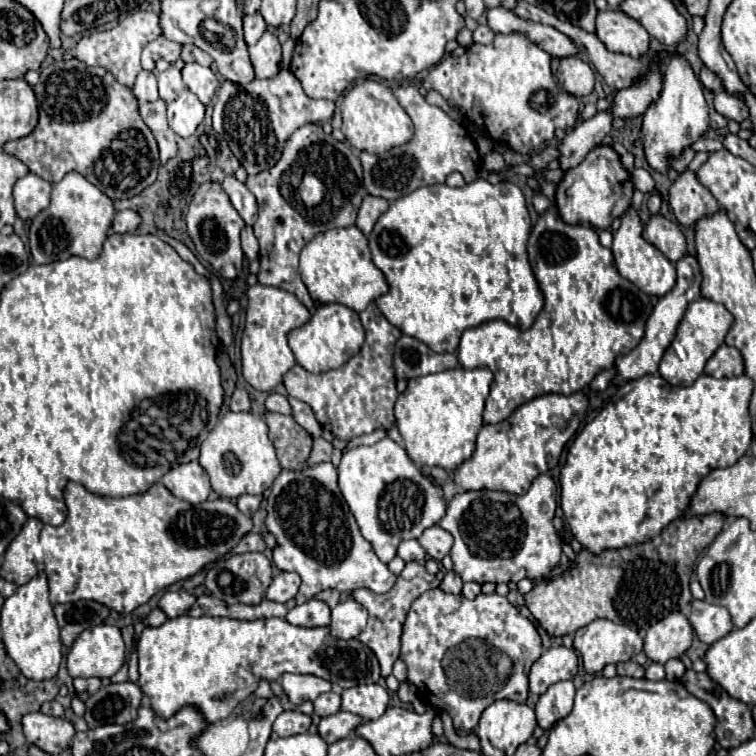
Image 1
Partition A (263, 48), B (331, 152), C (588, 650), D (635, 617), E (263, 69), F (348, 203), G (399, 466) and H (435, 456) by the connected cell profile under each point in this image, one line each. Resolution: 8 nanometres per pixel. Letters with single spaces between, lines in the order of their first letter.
A E
B F
C
D
G
H

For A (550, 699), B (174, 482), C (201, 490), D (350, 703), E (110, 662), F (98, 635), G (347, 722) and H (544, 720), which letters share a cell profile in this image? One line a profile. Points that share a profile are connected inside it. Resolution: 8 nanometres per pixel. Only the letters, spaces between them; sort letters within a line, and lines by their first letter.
A H
B C
D
E F
G

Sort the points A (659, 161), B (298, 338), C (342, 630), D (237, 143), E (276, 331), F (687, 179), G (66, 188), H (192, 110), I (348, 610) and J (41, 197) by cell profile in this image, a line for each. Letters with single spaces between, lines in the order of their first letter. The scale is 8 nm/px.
A
B
C I
D
E
F
G
H
J

